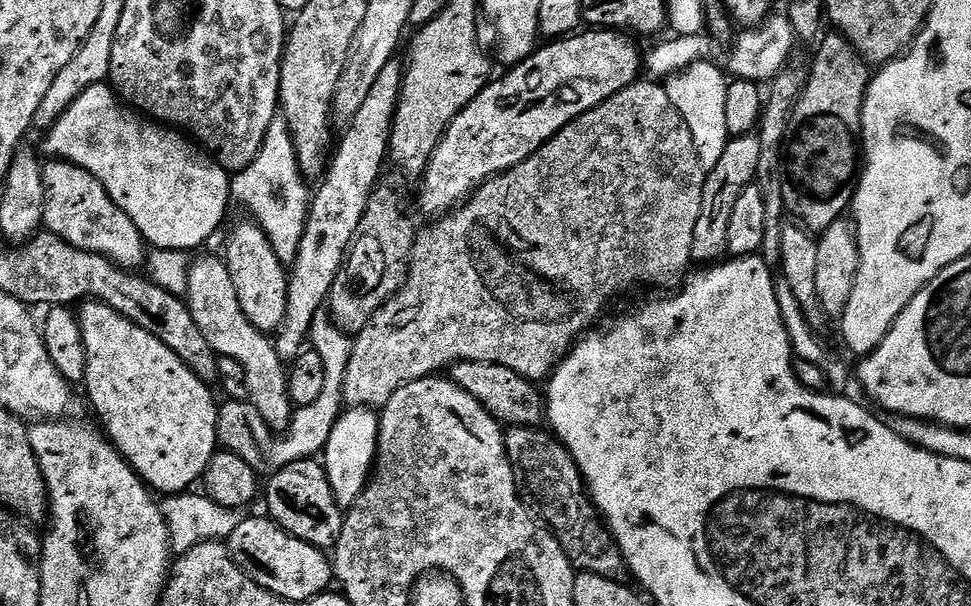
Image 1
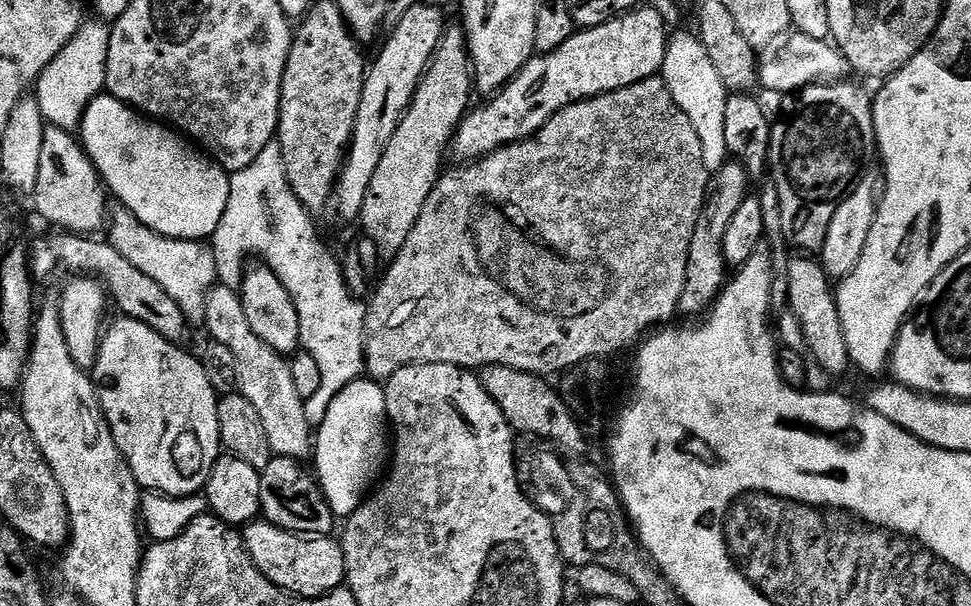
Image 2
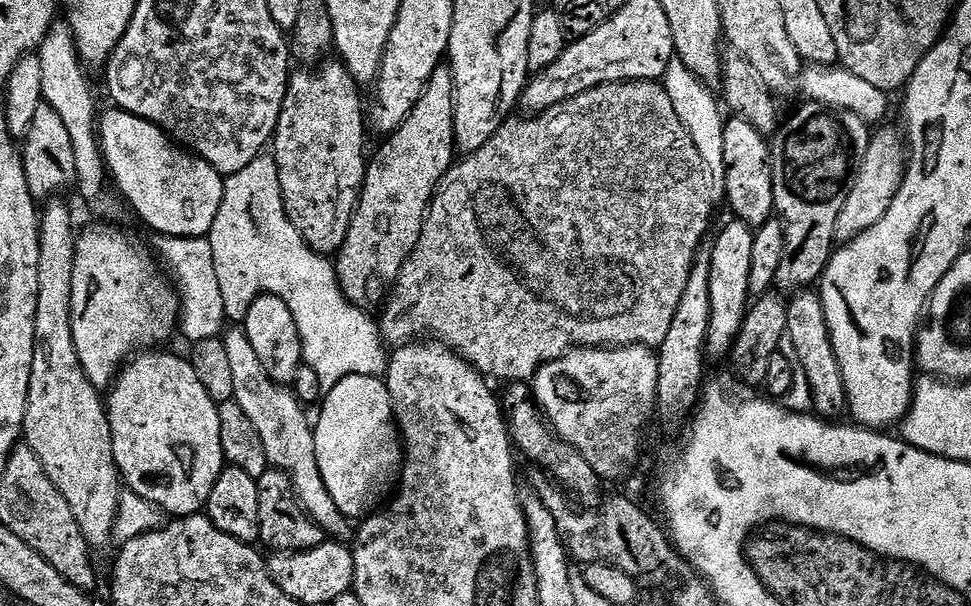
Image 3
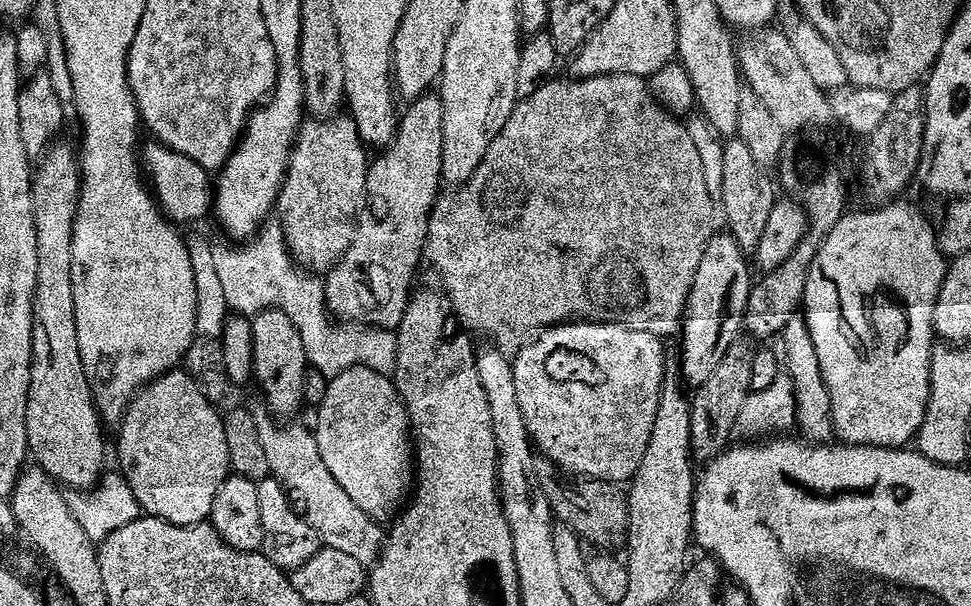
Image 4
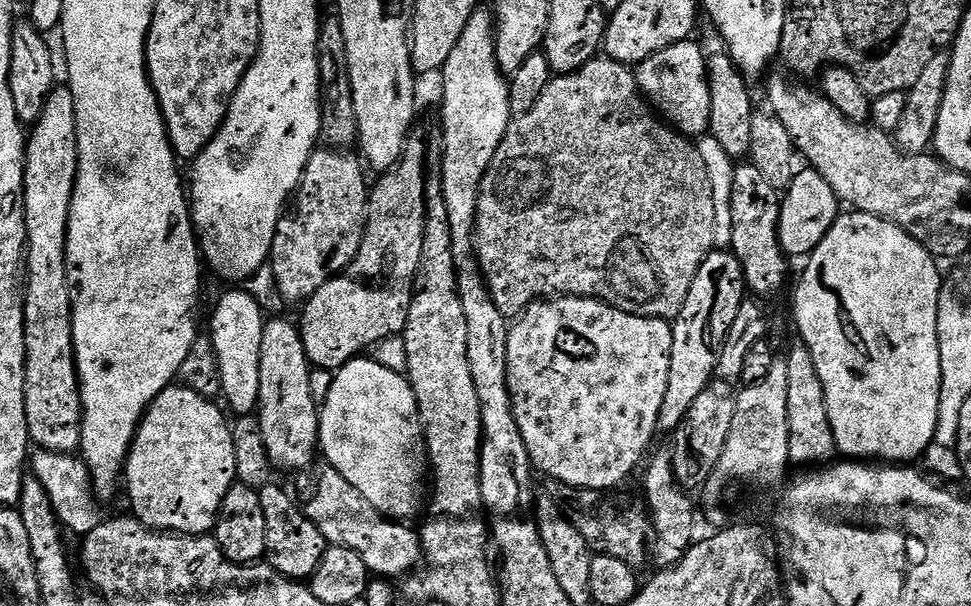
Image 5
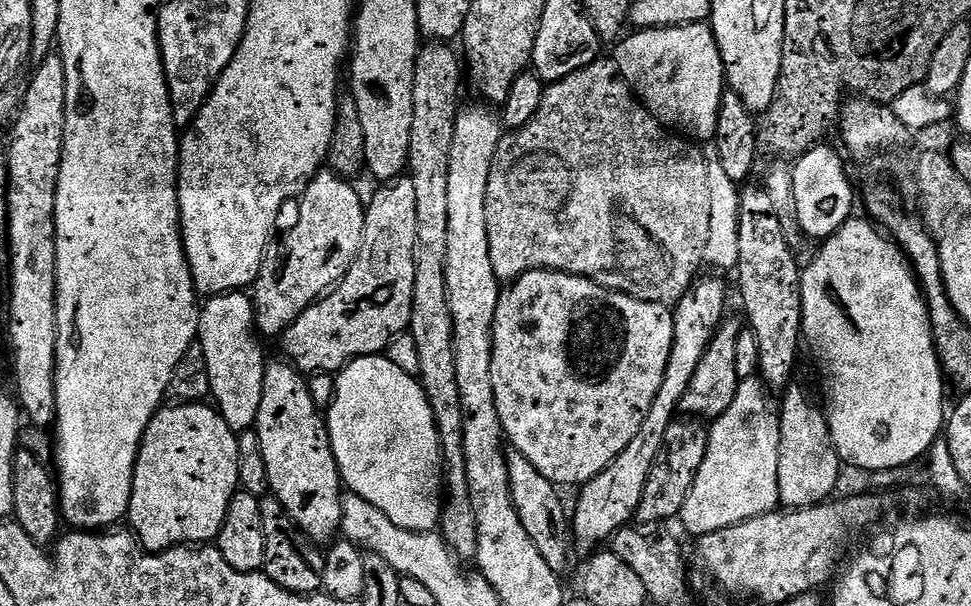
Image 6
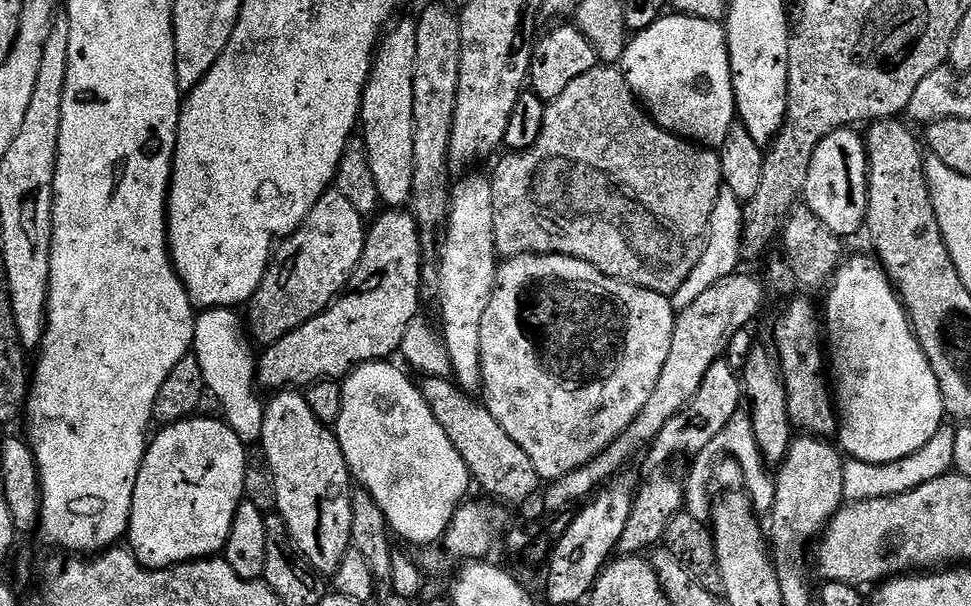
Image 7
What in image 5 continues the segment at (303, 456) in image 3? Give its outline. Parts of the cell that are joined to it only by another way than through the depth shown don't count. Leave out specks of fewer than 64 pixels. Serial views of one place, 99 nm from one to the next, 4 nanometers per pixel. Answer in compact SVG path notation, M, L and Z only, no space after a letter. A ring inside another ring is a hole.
M324 466L317 474L316 493L306 504L306 514L316 523L318 530L322 530L331 547L354 550L358 558L366 562L373 577L404 578L421 563L419 535L413 529L411 532L407 523L383 516L377 508L370 506L370 502L366 502L366 498L362 498L362 494L358 494L358 490L354 490L354 486L350 486L350 482L346 482L346 478L331 466Z

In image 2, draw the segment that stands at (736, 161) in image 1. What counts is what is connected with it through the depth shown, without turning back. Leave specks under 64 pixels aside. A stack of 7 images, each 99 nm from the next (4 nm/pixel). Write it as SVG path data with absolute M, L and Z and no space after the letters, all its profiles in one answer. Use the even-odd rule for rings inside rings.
M726 162L714 173L711 173L708 181L708 196L704 199L702 214L698 214L698 226L694 226L694 238L690 238L690 258L686 258L686 286L682 286L682 298L680 299L679 311L688 316L700 318L711 309L712 305L720 296L720 290L724 287L730 276L730 265L726 262L722 242L726 242L726 230L734 219L738 206L742 206L744 200L749 199L748 183L750 177L742 165L735 162Z

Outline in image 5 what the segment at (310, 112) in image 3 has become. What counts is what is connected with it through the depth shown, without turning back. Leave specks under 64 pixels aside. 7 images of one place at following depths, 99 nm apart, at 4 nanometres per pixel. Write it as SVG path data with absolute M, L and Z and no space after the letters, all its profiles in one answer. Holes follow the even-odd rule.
M344 150L313 152L294 196L296 209L278 222L270 267L276 292L284 300L303 302L311 298L327 280L339 276L352 263L362 246L370 184L364 181L365 165L355 155L348 155L352 154Z

